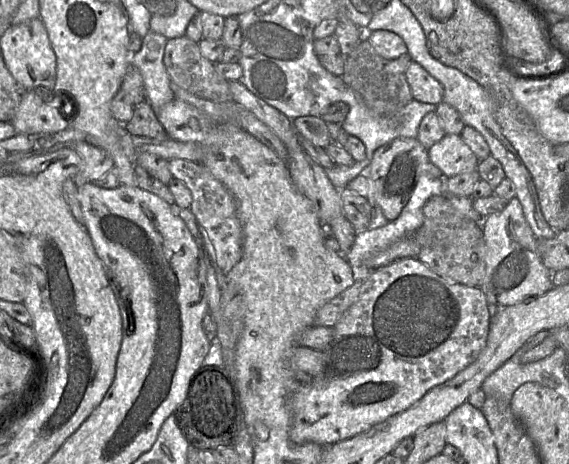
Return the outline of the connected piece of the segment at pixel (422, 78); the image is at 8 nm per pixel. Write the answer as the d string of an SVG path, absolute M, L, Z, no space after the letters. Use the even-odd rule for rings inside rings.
M411 61L406 78L411 89L413 99L438 105L442 102L444 89L441 83L431 76L419 63Z

